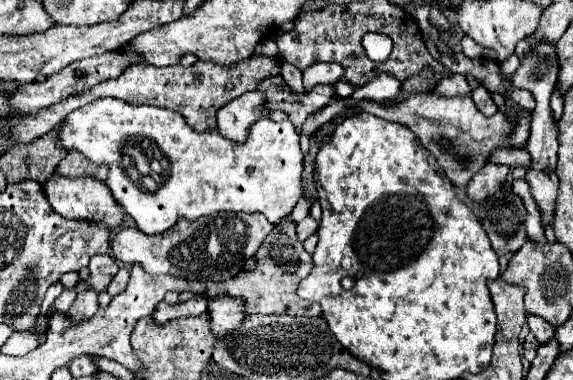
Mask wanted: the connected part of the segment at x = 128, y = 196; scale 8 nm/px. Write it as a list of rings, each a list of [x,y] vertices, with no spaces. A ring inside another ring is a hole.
[[[99,98],[63,118],[57,146],[65,148],[67,152],[77,150],[93,164],[105,164],[109,168],[105,180],[107,188],[145,234],[163,234],[181,218],[193,222],[201,216],[221,210],[247,214],[261,212],[275,226],[287,214],[291,214],[301,198],[303,152],[299,148],[299,134],[289,120],[273,122],[263,118],[253,124],[245,144],[233,144],[231,140],[225,140],[217,128],[213,132],[193,132],[179,112],[161,110],[157,106],[133,106],[113,98]],[[135,150],[145,150],[145,168],[141,170],[133,158]]]

